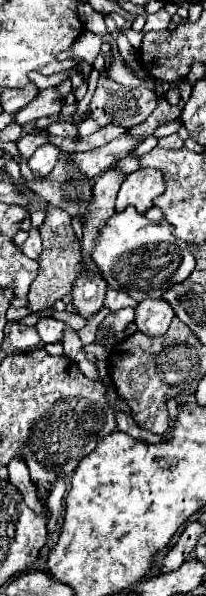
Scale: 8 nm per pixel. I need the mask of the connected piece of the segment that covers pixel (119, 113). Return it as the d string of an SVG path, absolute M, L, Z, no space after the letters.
M100 76L98 88L90 102L90 114L82 122L78 122L78 134L88 136L88 134L104 128L106 124L118 124L128 130L132 126L142 124L154 108L156 108L156 92L152 88L124 88L122 84L114 82L112 78Z

